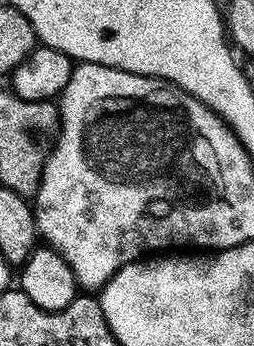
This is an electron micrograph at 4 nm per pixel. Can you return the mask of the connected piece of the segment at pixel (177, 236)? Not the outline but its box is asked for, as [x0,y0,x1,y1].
[32,62,234,291]

